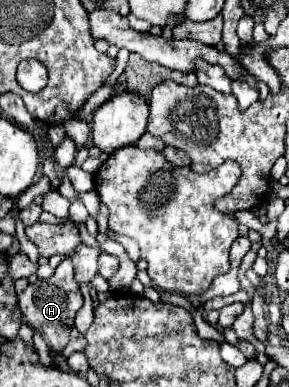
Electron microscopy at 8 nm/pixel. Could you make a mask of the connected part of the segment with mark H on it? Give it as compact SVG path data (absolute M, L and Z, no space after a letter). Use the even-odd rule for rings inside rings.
M63 258L57 266L55 274L47 280L37 280L31 284L31 296L25 296L25 290L17 296L19 298L19 310L23 314L23 320L43 336L47 346L59 354L67 342L69 342L69 330L73 328L73 318L77 310L83 306L83 296L79 292L77 282L73 280L73 264L69 258Z

